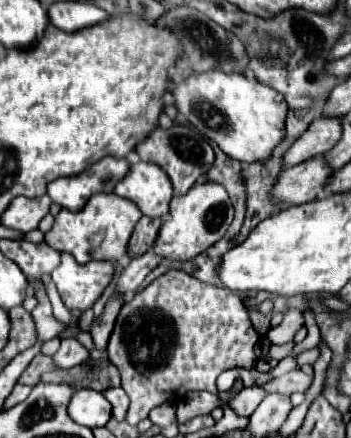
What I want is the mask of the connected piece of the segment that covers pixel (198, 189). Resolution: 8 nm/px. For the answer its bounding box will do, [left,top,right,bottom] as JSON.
[151,182,233,260]

